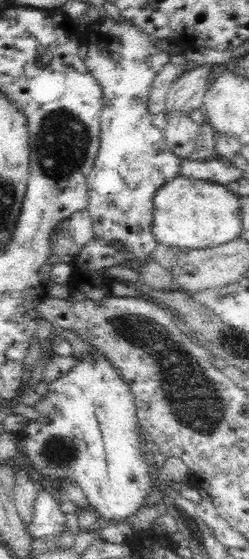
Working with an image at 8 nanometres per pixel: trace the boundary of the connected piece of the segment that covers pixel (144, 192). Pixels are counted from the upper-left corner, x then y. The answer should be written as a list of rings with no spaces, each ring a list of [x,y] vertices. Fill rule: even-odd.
[[[109,16],[101,17],[89,26],[87,40],[91,42],[87,42],[89,50],[84,62],[89,67],[91,75],[99,81],[104,98],[100,116],[100,146],[95,164],[86,180],[89,191],[89,204],[86,209],[92,218],[94,237],[73,255],[73,272],[67,285],[76,292],[83,292],[86,298],[93,302],[101,302],[110,295],[109,288],[112,282],[103,274],[103,268],[126,265],[135,267],[149,259],[151,252],[158,245],[151,231],[155,192],[179,175],[181,159],[171,154],[165,143],[164,132],[151,123],[151,113],[148,111],[152,80],[163,66],[170,64],[171,57],[156,47],[156,39],[122,17],[120,21],[113,21]],[[115,244],[125,246],[124,251],[115,248]]]

